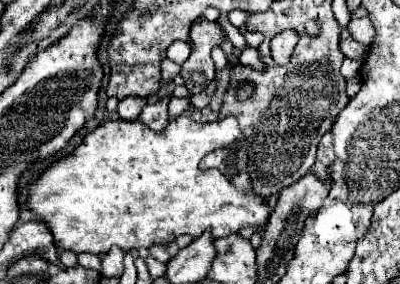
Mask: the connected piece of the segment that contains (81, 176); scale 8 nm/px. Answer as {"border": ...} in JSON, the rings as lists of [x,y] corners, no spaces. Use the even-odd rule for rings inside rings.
{"border":[[[177,116],[161,132],[147,128],[139,120],[107,120],[105,124],[91,130],[71,154],[59,158],[35,180],[27,182],[25,204],[45,222],[55,238],[55,246],[75,254],[109,252],[113,244],[121,250],[139,250],[153,244],[169,244],[181,234],[197,238],[205,230],[211,230],[213,236],[219,238],[235,234],[247,226],[263,226],[269,216],[269,208],[263,204],[263,198],[251,192],[243,134],[233,116],[209,124],[201,124],[189,116]],[[233,142],[239,142],[239,174],[233,178],[233,182],[229,182],[227,176],[223,176],[219,170],[199,170],[199,162],[205,154],[221,146],[231,148]]]}

